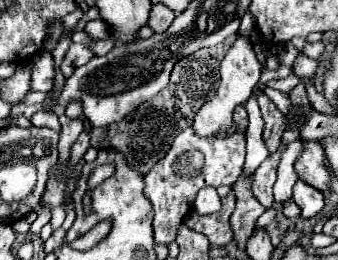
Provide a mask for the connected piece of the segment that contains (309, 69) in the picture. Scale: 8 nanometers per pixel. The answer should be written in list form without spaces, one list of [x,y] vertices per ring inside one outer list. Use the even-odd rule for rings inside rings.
[[[303,53],[297,55],[295,65],[293,65],[293,73],[295,73],[299,79],[303,79],[303,77],[311,77],[311,79],[313,79],[315,69],[317,69],[317,61],[315,61],[315,59],[311,59],[311,57],[303,55]]]

